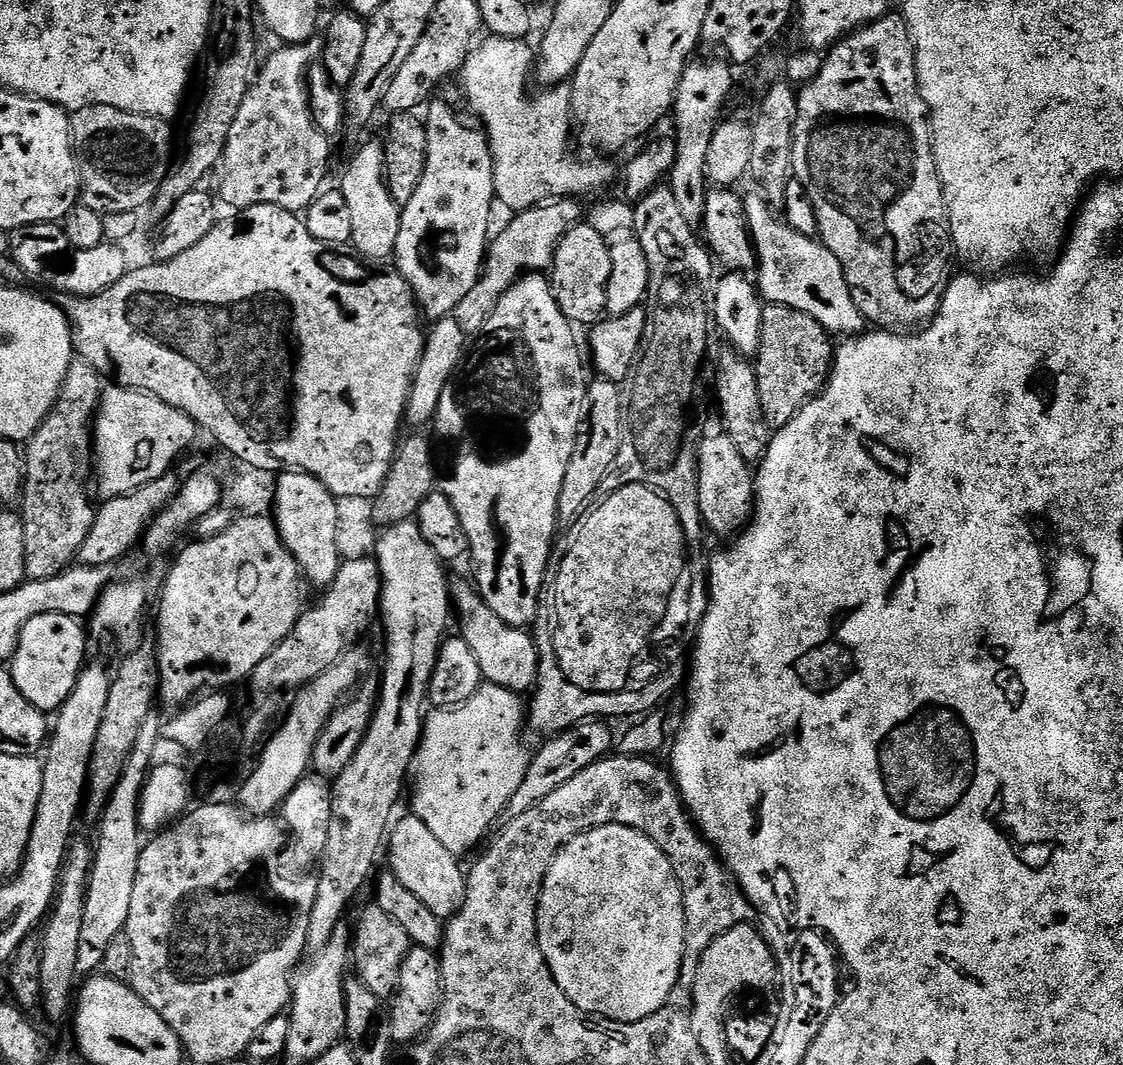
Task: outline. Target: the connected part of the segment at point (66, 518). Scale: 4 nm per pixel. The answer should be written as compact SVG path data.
M87 362L73 363L66 382L60 391L55 409L44 421L31 440L27 441L24 452L24 486L22 489L22 519L24 522L24 541L26 542L26 577L35 582L54 578L60 572L67 572L75 556L81 555L86 534L96 521L97 505L92 505L88 497L90 481L94 476L94 428L93 420L100 407L101 373Z

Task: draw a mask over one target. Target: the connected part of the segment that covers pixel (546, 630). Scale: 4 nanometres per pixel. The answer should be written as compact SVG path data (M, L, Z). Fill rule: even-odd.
M540 614L537 615L534 627L530 632L531 638L536 644L536 653L540 655L540 661L538 662L536 682L530 692L532 701L529 699L526 704L526 724L531 731L533 728L540 738L557 736L582 722L613 722L612 720L618 719L619 716L643 717L653 710L659 709L659 704L668 695L673 695L677 691L672 684L672 676L668 676L668 680L663 680L660 684L652 684L652 688L646 688L639 694L627 692L591 693L574 686L574 682L570 682L560 669L552 641L553 627L553 621L549 617L547 620L544 614Z

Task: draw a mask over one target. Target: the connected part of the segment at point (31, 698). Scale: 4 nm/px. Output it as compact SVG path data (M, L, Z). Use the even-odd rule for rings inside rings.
M40 614L38 618L32 618L26 624L20 635L20 644L16 648L10 661L10 671L12 680L18 686L22 698L30 702L39 712L45 714L55 713L70 698L74 686L78 682L82 669L85 667L84 651L87 650L88 644L84 641L84 628L79 619L66 614Z

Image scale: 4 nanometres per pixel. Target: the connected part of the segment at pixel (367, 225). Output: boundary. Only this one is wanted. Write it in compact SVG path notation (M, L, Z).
M370 140L361 143L356 150L358 151L356 157L353 158L344 174L342 191L346 198L346 206L350 206L350 219L354 225L351 247L357 248L355 251L361 257L369 256L364 258L372 261L384 260L387 256L389 259L395 253L402 208L396 203L392 190L388 187L386 171L388 154L385 145L382 146L378 141Z

